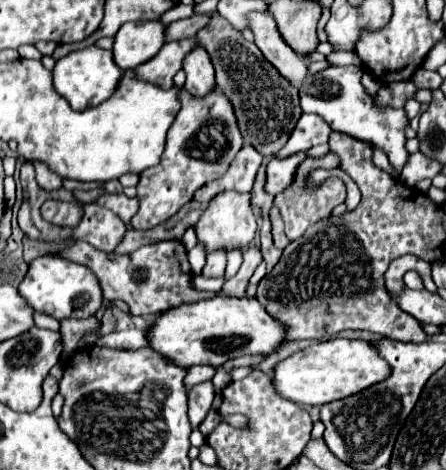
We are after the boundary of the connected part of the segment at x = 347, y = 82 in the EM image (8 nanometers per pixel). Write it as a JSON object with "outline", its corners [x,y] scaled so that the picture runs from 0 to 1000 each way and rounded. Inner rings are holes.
{"outline":[[[735,143],[717,155],[691,155],[673,185],[673,223],[682,240],[709,240],[717,245],[744,279],[776,283],[794,296],[812,296],[830,304],[839,317],[857,317],[883,360],[897,368],[910,338],[910,270],[915,249],[906,232],[883,228],[848,228],[843,206],[825,202],[807,177],[812,151],[803,143]]]}

